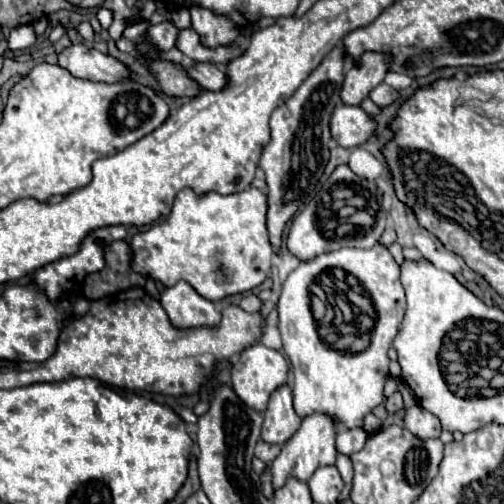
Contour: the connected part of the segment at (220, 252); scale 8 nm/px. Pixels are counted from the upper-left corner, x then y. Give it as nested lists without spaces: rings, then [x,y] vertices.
[[[256,187],[228,197],[218,193],[200,197],[184,189],[176,195],[174,209],[164,223],[132,237],[132,269],[166,287],[184,279],[208,301],[250,291],[268,279],[274,255],[268,241],[266,211],[268,197]]]

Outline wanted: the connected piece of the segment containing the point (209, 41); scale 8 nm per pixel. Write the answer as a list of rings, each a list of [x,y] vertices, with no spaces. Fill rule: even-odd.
[[[192,5],[190,15],[192,15],[192,27],[200,33],[204,45],[208,47],[226,45],[240,35],[238,27],[226,15],[216,15],[200,5]]]

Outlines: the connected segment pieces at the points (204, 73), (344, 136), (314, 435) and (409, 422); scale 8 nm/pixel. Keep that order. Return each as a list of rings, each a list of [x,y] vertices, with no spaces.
[[[196,63],[194,67],[188,69],[188,73],[190,73],[190,77],[194,77],[194,79],[202,85],[202,89],[206,89],[206,91],[220,91],[220,89],[224,89],[226,83],[228,83],[226,73],[220,71],[220,69],[218,69],[216,65],[212,65],[212,63]]]
[[[340,105],[332,113],[332,139],[340,147],[360,147],[376,137],[378,123],[362,107]]]
[[[314,413],[312,417],[304,417],[302,427],[282,445],[280,455],[270,465],[272,489],[274,491],[282,489],[290,477],[294,477],[298,481],[308,481],[318,467],[334,465],[334,461],[336,461],[334,439],[336,439],[336,423],[330,417],[324,417],[322,413]]]
[[[414,405],[410,409],[406,409],[406,417],[404,417],[404,425],[408,431],[412,431],[416,437],[420,439],[430,439],[430,437],[440,437],[442,427],[436,415],[428,413],[424,407]]]

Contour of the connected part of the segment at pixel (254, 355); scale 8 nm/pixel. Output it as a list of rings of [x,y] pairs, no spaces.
[[[256,343],[248,349],[244,349],[234,361],[232,361],[232,389],[236,391],[236,395],[252,409],[256,411],[264,411],[268,407],[268,399],[270,395],[288,383],[288,361],[286,357],[276,351],[276,349],[268,349],[262,343]]]

